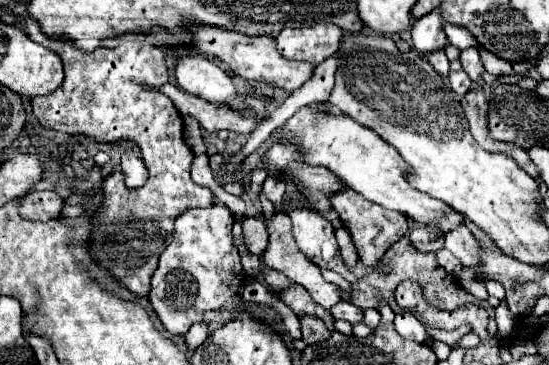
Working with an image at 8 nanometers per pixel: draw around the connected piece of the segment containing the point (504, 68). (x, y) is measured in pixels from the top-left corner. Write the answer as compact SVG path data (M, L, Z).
M479 48L479 54L481 54L481 62L485 66L485 70L493 76L513 76L513 74L525 74L531 64L525 64L525 62L519 62L519 64L511 64L507 60L501 60L497 58L495 54L487 52L485 48Z

